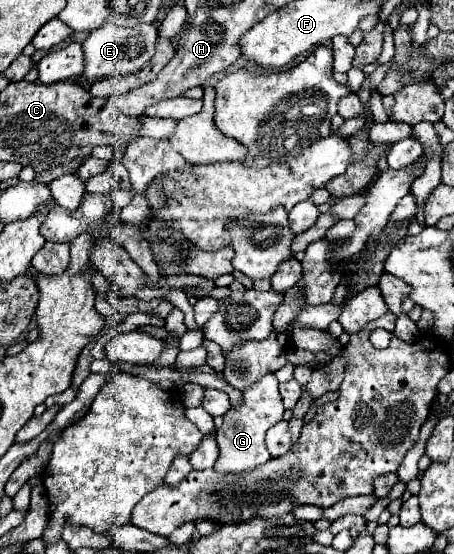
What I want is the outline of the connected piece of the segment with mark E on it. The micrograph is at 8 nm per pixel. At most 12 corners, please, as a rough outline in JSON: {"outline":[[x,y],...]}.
{"outline":[[108,25],[82,43],[86,79],[136,73],[154,55],[154,25]]}

